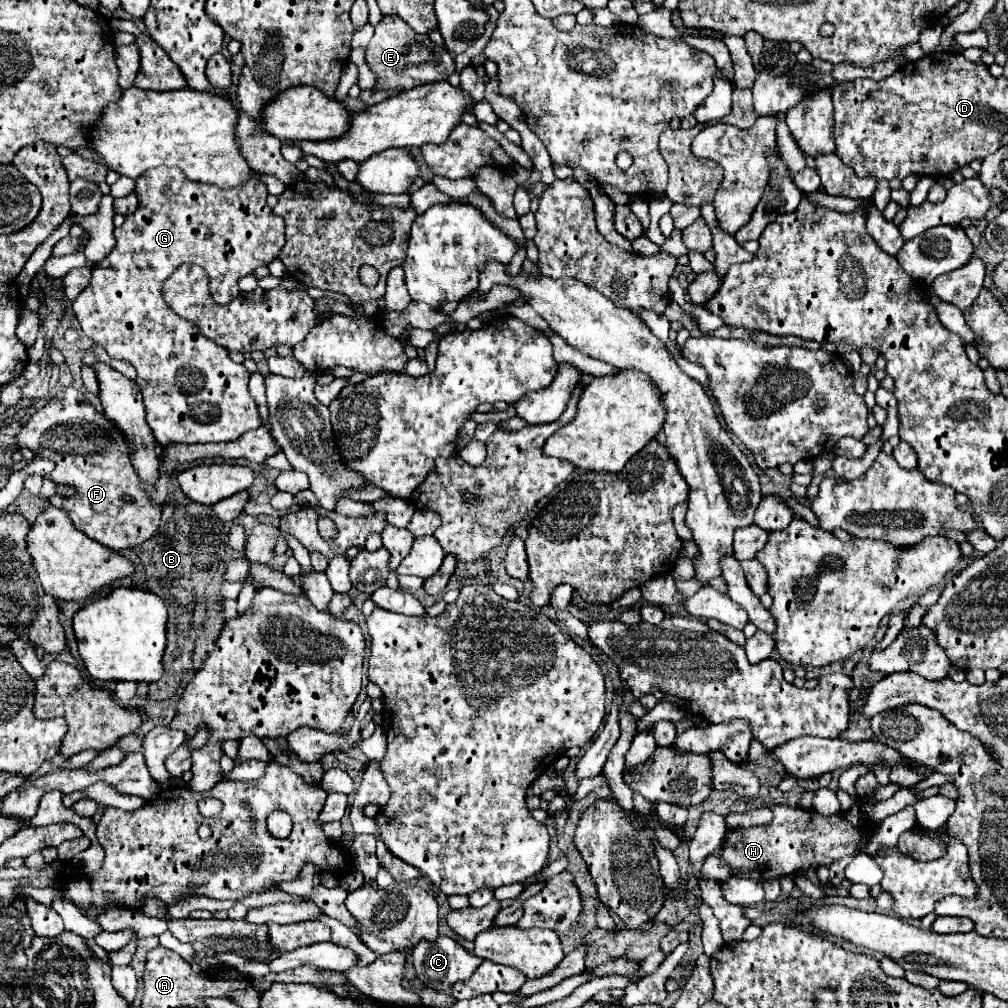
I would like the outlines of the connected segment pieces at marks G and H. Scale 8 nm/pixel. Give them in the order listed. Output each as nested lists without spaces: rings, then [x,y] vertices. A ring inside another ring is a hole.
[[[150,169],[140,175],[134,189],[138,195],[138,209],[132,215],[126,215],[122,227],[114,229],[116,247],[106,259],[94,265],[90,283],[72,303],[82,331],[96,345],[104,347],[110,357],[128,361],[138,371],[136,381],[144,393],[146,421],[158,443],[224,443],[260,427],[258,409],[248,391],[250,373],[246,367],[234,363],[228,349],[222,349],[204,337],[194,323],[176,315],[162,295],[164,281],[182,263],[194,263],[206,269],[212,299],[216,303],[228,303],[240,293],[238,281],[242,277],[278,257],[286,241],[284,221],[280,221],[268,207],[268,189],[258,177],[260,173],[250,169],[250,177],[244,185],[220,189],[210,183],[192,181],[184,177],[180,169]],[[156,383],[164,383],[164,391]]]
[[[776,805],[774,821],[770,825],[752,829],[732,829],[724,837],[724,863],[732,865],[736,877],[748,877],[756,881],[778,879],[794,873],[796,869],[818,869],[820,865],[832,865],[834,861],[860,851],[860,829],[852,827],[838,815],[822,817],[816,811],[800,807]]]

